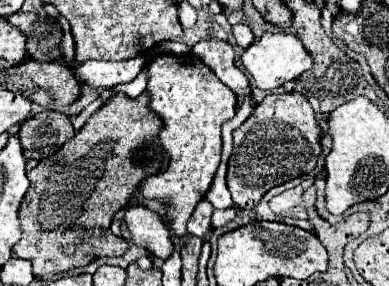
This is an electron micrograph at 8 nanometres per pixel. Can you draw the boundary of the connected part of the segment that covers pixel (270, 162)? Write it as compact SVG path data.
M269 93L259 105L255 105L249 119L233 131L227 187L235 207L253 209L269 189L311 173L323 151L321 135L323 129L319 127L315 111L303 93Z

